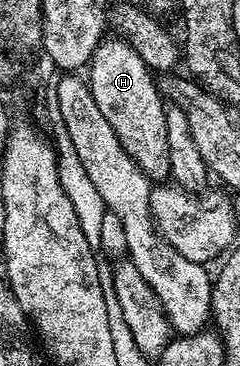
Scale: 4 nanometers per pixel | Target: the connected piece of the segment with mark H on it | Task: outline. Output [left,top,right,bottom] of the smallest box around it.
[86,39,171,183]

